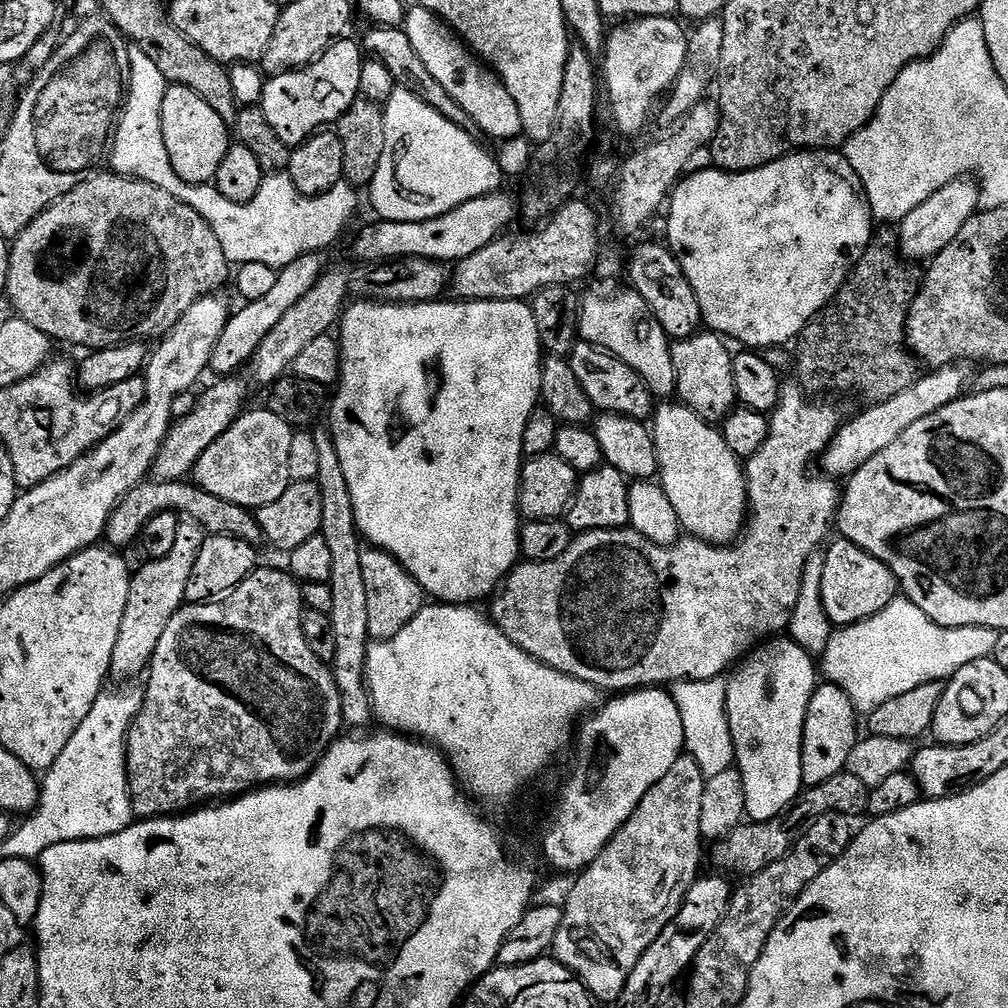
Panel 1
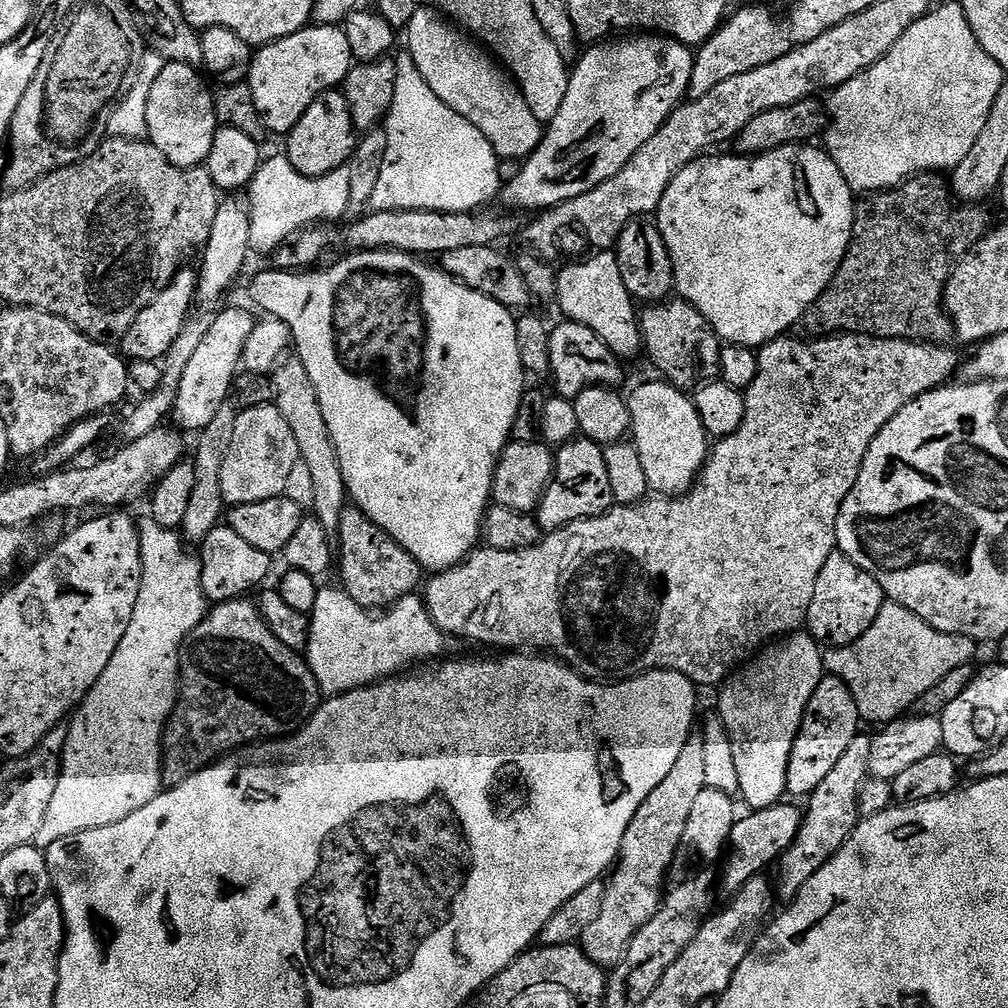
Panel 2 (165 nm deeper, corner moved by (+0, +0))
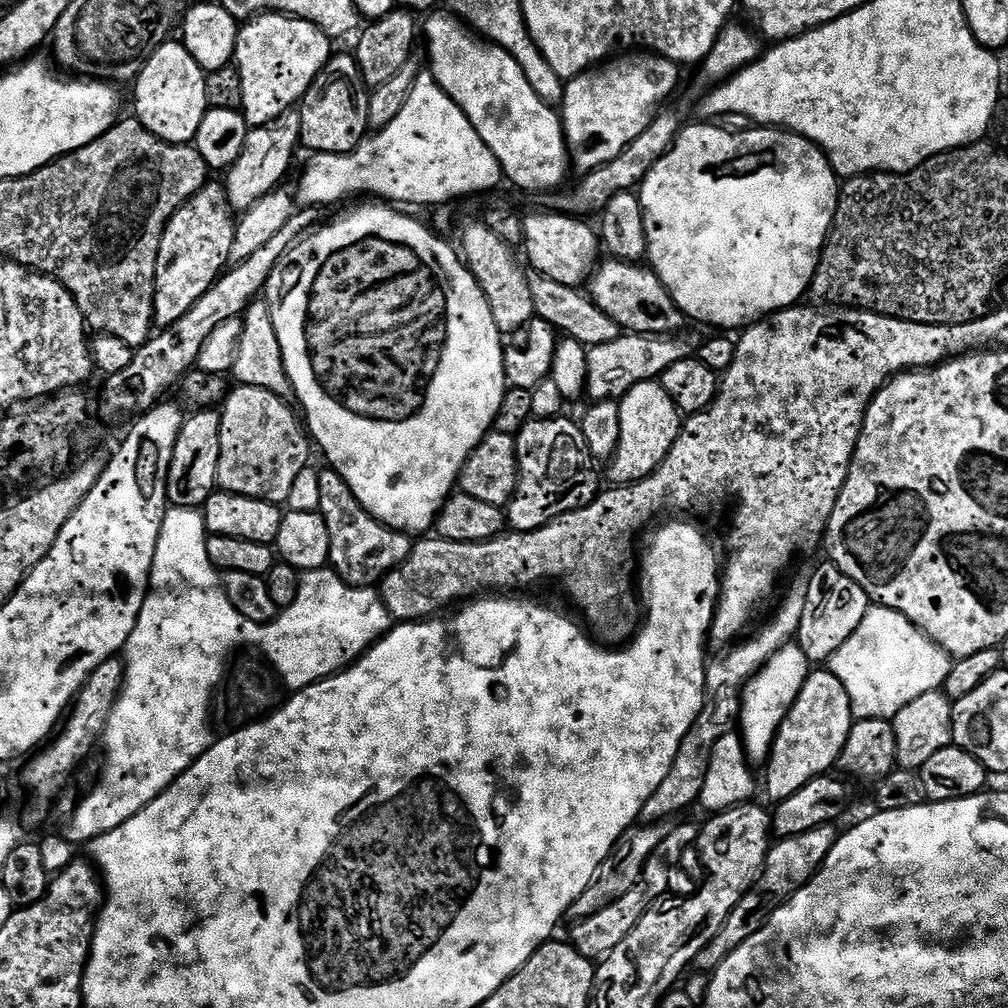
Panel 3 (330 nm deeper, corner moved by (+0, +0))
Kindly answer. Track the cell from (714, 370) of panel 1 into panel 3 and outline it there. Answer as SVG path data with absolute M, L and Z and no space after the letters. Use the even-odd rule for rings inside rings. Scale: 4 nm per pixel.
M611 258L605 261L605 264L603 261L595 269L591 277L590 295L598 310L610 314L610 318L618 322L621 330L628 334L670 336L679 333L685 327L684 313L676 305L674 298L670 298L666 286L662 286L662 282L651 267L641 266L639 263L625 264L623 260Z

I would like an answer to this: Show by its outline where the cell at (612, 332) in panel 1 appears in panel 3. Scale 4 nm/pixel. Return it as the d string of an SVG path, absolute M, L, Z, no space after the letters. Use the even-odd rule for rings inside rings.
M539 210L533 216L523 217L524 243L522 252L528 255L531 267L562 286L580 288L593 275L597 267L596 255L602 252L602 241L597 229L583 219L567 214L553 214L548 210Z

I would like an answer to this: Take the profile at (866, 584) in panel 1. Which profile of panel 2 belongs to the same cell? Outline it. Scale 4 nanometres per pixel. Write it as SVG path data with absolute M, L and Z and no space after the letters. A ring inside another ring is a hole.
M837 550L830 554L830 558L826 558L826 566L822 566L818 574L818 583L814 585L814 598L810 598L806 631L821 646L829 649L845 648L858 642L858 638L862 638L862 634L866 634L866 630L874 626L885 603L882 586L878 586L873 576L854 566L850 558Z

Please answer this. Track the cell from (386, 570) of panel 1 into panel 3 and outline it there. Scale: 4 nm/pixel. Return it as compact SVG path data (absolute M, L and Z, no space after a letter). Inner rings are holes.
M324 470L318 478L320 517L330 530L330 567L350 588L371 588L379 585L402 562L408 560L414 543L407 532L395 532L378 522L354 498L350 486L337 472Z

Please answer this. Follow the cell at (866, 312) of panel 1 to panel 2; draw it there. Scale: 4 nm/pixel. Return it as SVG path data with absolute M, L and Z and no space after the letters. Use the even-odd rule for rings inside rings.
M921 172L895 188L865 195L857 203L852 240L830 286L806 310L802 321L802 328L808 331L805 333L812 338L851 334L951 345L957 335L944 308L944 291L953 268L994 224L991 214L979 203L960 202L957 208L952 204L949 181L935 172Z

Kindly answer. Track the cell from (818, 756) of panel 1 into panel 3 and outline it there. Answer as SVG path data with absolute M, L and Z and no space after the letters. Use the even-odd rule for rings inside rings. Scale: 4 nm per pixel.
M830 670L813 671L808 681L802 686L794 706L790 706L782 726L776 731L776 740L772 743L772 754L766 761L768 796L772 802L790 798L790 794L806 786L806 782L810 782L814 777L831 773L837 767L842 750L850 738L853 723L852 703L850 694L846 694L846 686L842 686L842 682L838 682L838 678Z

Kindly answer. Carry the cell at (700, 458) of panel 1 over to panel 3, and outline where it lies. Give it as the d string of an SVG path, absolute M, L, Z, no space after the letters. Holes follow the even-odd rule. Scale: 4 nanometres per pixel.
M647 380L638 386L634 386L634 390L627 392L618 403L620 406L620 417L622 418L618 450L612 456L607 468L609 467L608 476L612 479L609 481L613 485L623 486L625 484L636 484L639 480L644 480L656 471L659 464L664 463L664 459L670 454L670 450L680 433L682 413L677 410L674 398L670 398L670 394L666 394L663 386L654 380Z

